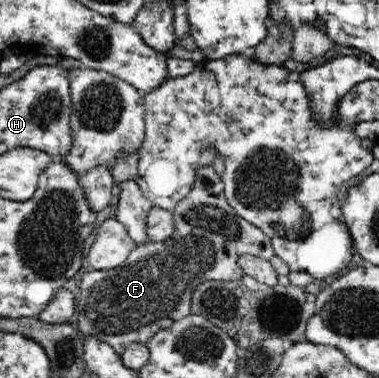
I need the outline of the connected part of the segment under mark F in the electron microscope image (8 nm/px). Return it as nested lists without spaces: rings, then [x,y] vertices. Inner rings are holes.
[[[212,165],[210,166],[199,166],[196,171],[195,181],[190,189],[190,192],[176,206],[171,210],[174,217],[175,230],[172,235],[164,239],[159,243],[152,243],[151,241],[134,247],[129,252],[128,258],[119,266],[109,270],[94,270],[92,272],[85,272],[82,274],[82,280],[80,280],[80,298],[76,298],[76,314],[78,314],[79,323],[78,329],[86,338],[88,336],[94,336],[98,341],[108,344],[114,351],[121,355],[125,349],[133,343],[146,343],[156,336],[156,332],[164,330],[172,326],[172,324],[183,320],[186,316],[191,314],[191,296],[192,291],[203,282],[206,281],[240,281],[242,278],[243,270],[237,264],[237,260],[240,255],[251,254],[259,256],[264,260],[269,261],[275,255],[273,244],[271,240],[260,230],[256,228],[256,225],[250,224],[247,220],[242,219],[236,214],[236,211],[232,208],[231,204],[228,204],[227,197],[224,196],[224,183],[223,177],[216,175],[216,171]]]

